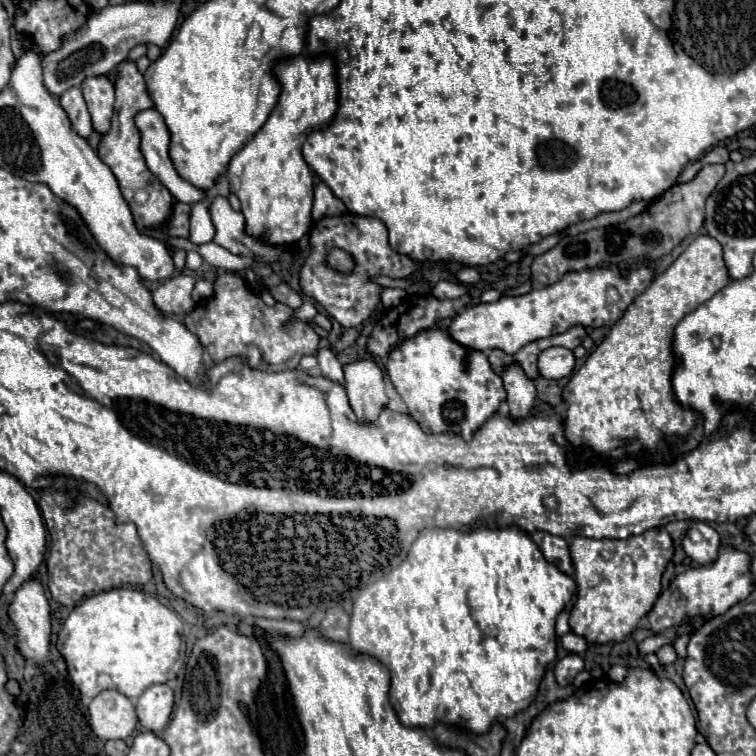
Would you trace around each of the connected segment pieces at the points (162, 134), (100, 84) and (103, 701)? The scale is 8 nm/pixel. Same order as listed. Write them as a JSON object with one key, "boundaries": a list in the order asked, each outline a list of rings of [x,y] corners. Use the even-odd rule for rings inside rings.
{"boundaries":[[[[153,108],[137,112],[135,126],[141,132],[141,152],[149,170],[161,180],[161,184],[181,202],[193,204],[199,202],[205,192],[185,182],[173,168],[169,160],[169,130],[161,114]]],[[[95,76],[95,78],[87,78],[81,84],[81,90],[83,90],[85,102],[87,102],[89,114],[91,114],[93,130],[103,136],[103,132],[107,132],[107,128],[111,128],[113,102],[115,102],[113,84],[105,76]]],[[[103,690],[89,704],[89,726],[103,740],[125,740],[137,726],[135,706],[117,690]]]]}

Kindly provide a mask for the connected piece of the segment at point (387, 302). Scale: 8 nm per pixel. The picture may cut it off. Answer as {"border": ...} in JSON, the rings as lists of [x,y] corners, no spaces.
{"border":[[[385,288],[381,292],[381,302],[383,302],[383,306],[393,308],[393,306],[399,306],[405,296],[407,296],[407,292],[401,288]]]}

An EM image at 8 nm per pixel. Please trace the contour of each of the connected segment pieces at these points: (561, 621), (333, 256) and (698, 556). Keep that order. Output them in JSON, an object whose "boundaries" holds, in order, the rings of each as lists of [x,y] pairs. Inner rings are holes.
{"boundaries":[[[[563,610],[556,619],[555,631],[559,637],[565,635],[571,630],[568,623],[569,615],[570,612],[568,610]]],[[[331,250],[329,254],[329,264],[335,268],[335,270],[341,270],[341,272],[351,272],[353,268],[353,262],[351,262],[351,256],[343,250]]],[[[693,522],[691,528],[701,532],[701,542],[693,542],[689,536],[685,536],[683,538],[683,550],[687,552],[687,556],[693,562],[697,562],[701,566],[713,564],[715,556],[719,556],[719,546],[721,546],[719,534],[705,522]]]]}

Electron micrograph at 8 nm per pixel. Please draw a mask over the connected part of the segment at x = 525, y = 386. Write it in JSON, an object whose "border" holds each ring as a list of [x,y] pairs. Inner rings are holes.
{"border":[[[509,366],[503,374],[503,384],[507,390],[509,416],[513,420],[525,420],[535,412],[537,390],[535,384],[521,372],[519,366]]]}

